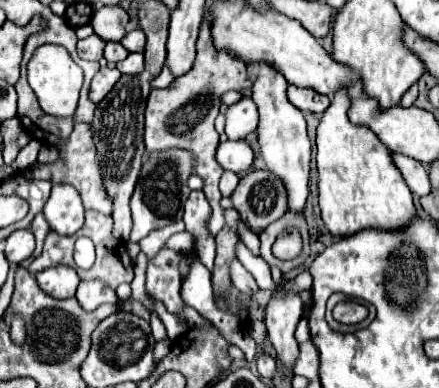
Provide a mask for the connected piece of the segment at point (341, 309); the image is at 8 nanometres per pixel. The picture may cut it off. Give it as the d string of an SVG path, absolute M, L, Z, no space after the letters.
M344 301L334 307L334 319L340 323L360 323L368 317L368 309L356 301Z

